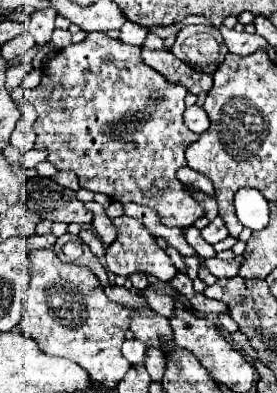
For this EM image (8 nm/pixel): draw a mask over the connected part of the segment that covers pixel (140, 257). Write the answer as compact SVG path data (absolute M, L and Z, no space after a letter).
M116 217L112 221L118 229L118 237L116 241L106 249L106 267L110 273L114 275L130 275L130 273L146 273L146 275L154 275L158 281L164 281L168 283L178 271L176 267L172 265L170 257L166 255L166 251L162 251L158 245L156 245L156 239L148 233L148 229L142 225L142 221L138 219L132 219L132 217Z

